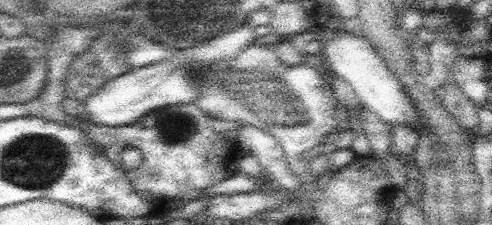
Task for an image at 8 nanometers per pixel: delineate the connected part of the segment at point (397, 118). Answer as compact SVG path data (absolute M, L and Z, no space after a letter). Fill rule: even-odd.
M342 28L337 29L324 41L322 53L326 57L328 68L337 76L344 77L348 84L352 85L354 92L359 96L360 103L363 103L367 109L375 112L392 127L406 123L419 133L418 127L422 127L422 119L416 103L399 78L389 69L379 51L375 50L373 43L365 36L361 33L345 32Z

